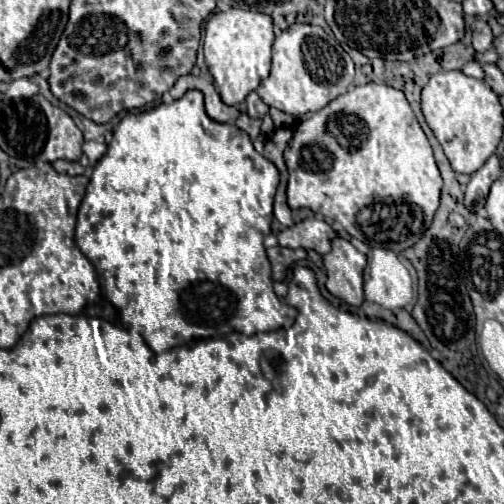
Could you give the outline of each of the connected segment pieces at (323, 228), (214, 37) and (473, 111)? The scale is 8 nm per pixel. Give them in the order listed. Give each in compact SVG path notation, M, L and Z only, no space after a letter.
M307 218L297 222L291 228L279 232L279 246L287 248L305 248L315 250L317 254L327 254L331 250L331 240L335 238L335 230L321 218Z
M229 8L227 12L215 12L205 24L203 52L205 62L219 84L221 100L229 106L245 102L247 94L253 92L271 68L271 46L273 46L273 20L267 14Z
M461 70L433 74L421 92L421 110L457 174L479 170L501 142L503 110L497 94L483 80L465 76Z

